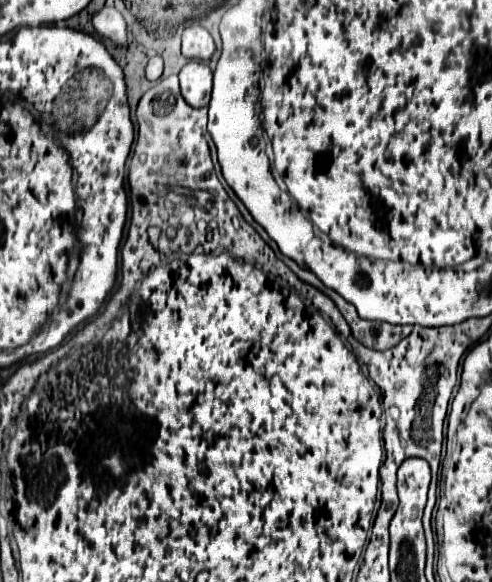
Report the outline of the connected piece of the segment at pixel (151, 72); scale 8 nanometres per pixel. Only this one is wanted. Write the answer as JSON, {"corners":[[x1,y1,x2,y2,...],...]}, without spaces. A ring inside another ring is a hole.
{"corners":[[151,57,147,67,145,67,145,77,149,81,157,81,161,77,161,73,163,73,163,59,161,57]]}

